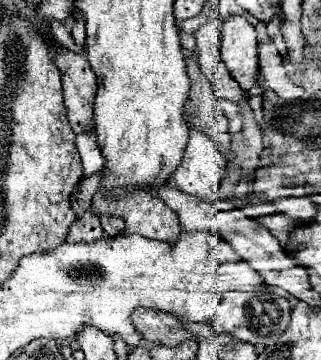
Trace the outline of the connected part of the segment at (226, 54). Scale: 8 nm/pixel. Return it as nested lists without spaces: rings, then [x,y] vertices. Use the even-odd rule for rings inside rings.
[[[230,16],[224,20],[222,60],[246,98],[258,94],[258,40],[254,26],[248,24],[244,16]]]

